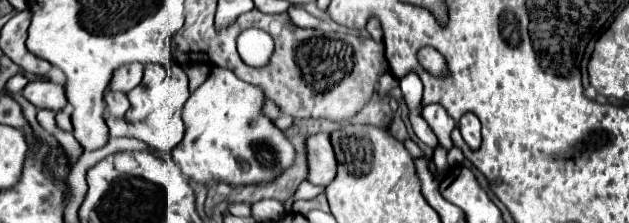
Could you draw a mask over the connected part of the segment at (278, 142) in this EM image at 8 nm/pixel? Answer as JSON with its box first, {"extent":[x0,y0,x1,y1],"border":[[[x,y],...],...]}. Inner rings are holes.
{"extent":[172,67,296,185],"border":[[[214,67],[208,79],[188,97],[182,111],[186,135],[182,143],[172,151],[172,159],[180,165],[184,179],[202,185],[210,185],[212,181],[224,181],[228,185],[258,185],[274,181],[288,167],[292,167],[296,159],[296,149],[286,137],[286,133],[276,127],[270,117],[264,115],[264,101],[264,91],[258,85],[250,85],[238,79],[228,69]]]}

